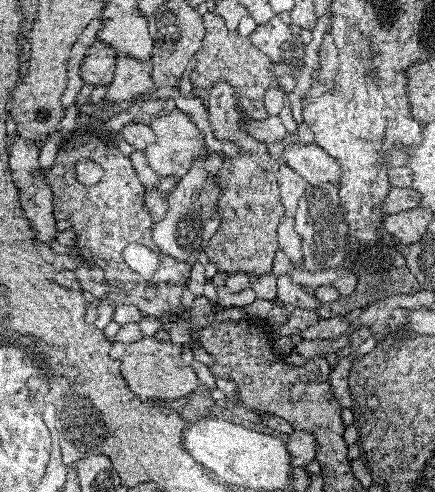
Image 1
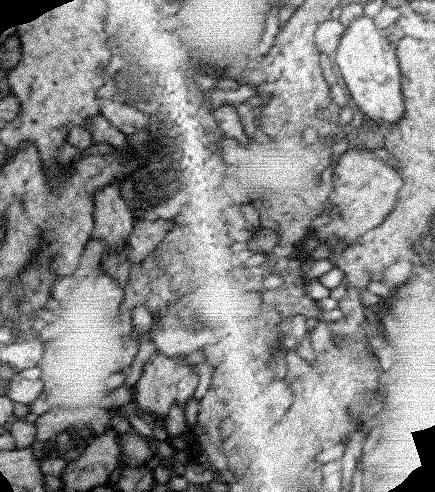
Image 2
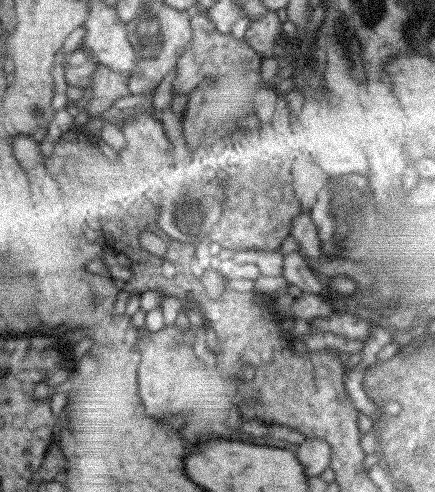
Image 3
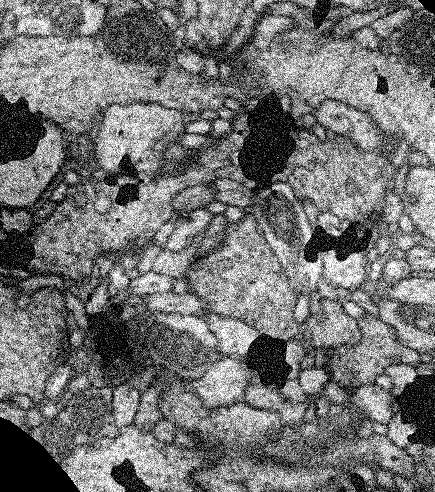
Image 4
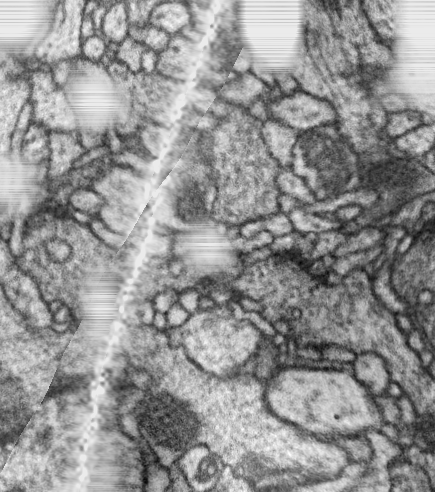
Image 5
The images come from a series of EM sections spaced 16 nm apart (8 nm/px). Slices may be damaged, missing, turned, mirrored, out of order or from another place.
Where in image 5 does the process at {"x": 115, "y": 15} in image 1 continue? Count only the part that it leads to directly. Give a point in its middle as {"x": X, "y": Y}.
{"x": 52, "y": 110}

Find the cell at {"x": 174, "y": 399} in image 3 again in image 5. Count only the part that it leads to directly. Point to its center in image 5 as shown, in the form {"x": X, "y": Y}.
{"x": 220, "y": 346}

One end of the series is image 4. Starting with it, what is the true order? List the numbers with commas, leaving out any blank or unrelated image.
4, 2, 3, 5, 1

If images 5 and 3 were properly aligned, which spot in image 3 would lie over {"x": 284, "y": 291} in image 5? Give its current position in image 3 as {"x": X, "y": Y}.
{"x": 247, "y": 340}

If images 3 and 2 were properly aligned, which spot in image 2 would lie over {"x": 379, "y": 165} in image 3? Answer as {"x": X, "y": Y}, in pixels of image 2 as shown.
{"x": 104, "y": 177}

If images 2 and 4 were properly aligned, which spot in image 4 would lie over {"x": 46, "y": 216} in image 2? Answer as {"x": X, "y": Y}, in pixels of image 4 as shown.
{"x": 242, "y": 456}

